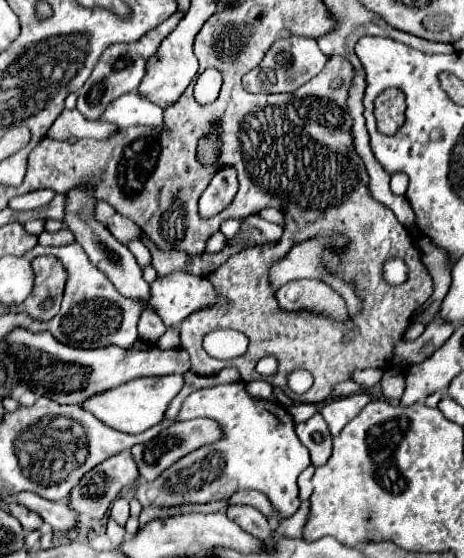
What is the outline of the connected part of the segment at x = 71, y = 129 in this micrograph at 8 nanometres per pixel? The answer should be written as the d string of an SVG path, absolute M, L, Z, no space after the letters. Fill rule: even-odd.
M63 110L61 116L47 130L51 140L69 140L69 138L107 138L117 130L113 124L99 124L87 120L79 110Z

